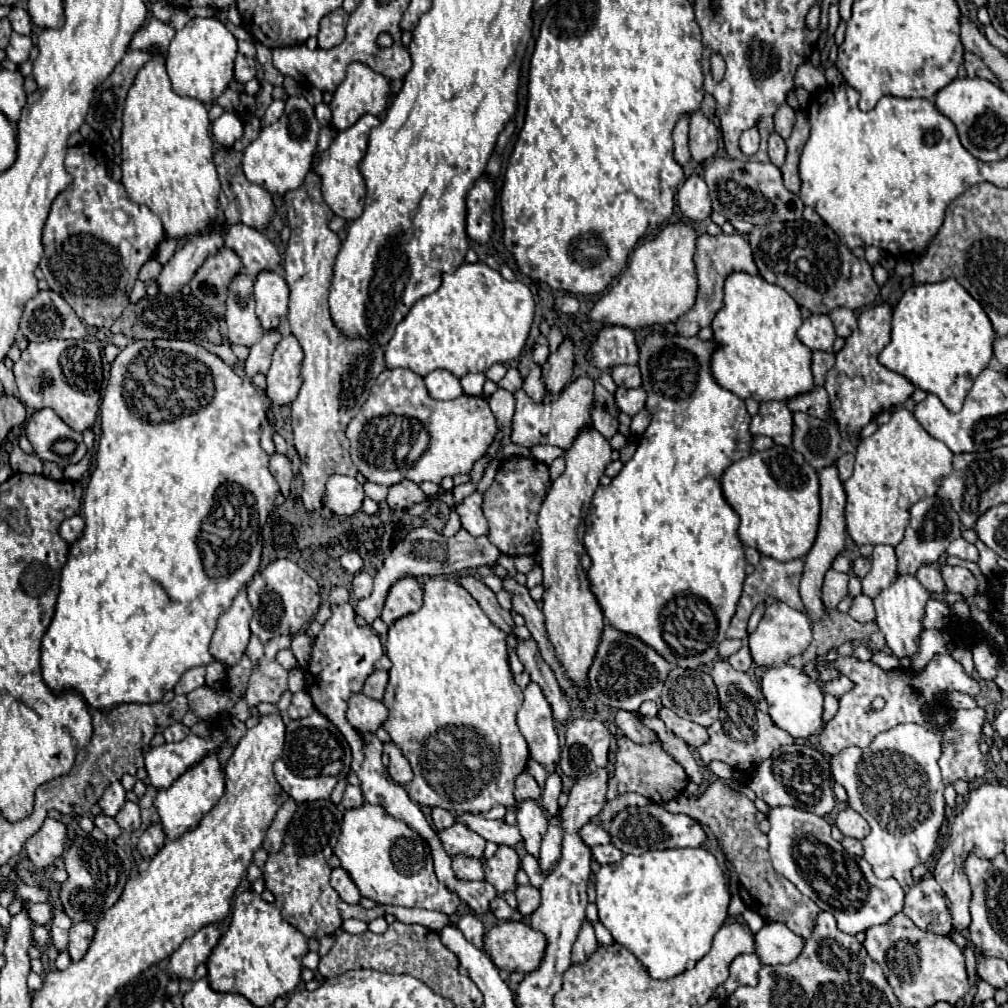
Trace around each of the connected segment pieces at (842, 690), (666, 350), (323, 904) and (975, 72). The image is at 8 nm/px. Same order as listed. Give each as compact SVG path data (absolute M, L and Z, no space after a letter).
M843 675L843 677L839 677L837 681L821 683L819 687L821 687L823 693L831 693L831 695L835 695L835 697L841 697L841 695L845 695L845 693L853 687L853 683L851 683L851 679L847 679L847 677Z
M653 329L641 339L639 369L643 375L643 389L647 391L647 409L651 411L651 423L645 429L645 433L641 435L641 443L639 443L635 455L623 465L621 473L615 479L611 479L609 485L601 485L595 491L593 501L591 501L591 511L585 519L585 537L583 537L585 551L593 561L587 575L591 581L591 587L597 595L597 601L603 609L605 619L615 629L637 635L641 641L651 645L659 655L663 655L671 665L679 665L679 667L687 667L687 669L697 669L701 665L709 665L717 657L717 647L725 639L725 631L729 627L731 617L735 615L735 605L741 597L741 587L745 581L745 551L743 551L743 543L737 537L739 515L725 501L725 495L721 489L721 477L723 477L723 471L731 463L753 453L753 447L751 447L753 435L749 431L751 415L745 409L745 401L741 401L735 393L723 389L719 383L715 383L715 379L711 375L711 351L715 351L715 343L701 341L697 335L695 337L667 335L667 333Z
M331 799L307 801L297 805L297 811L285 833L283 849L279 853L271 853L263 867L265 887L275 895L275 905L281 911L283 919L291 923L295 929L299 929L305 937L315 937L315 939L335 933L341 927L341 923L351 917L369 923L377 917L393 915L401 923L419 923L433 931L441 931L443 927L447 927L449 917L437 911L407 909L397 905L377 905L373 909L363 909L361 905L349 905L339 899L337 891L329 885L329 875L331 875L329 859L333 855L333 847L341 833L341 819L343 813L337 809L337 805Z
M965 53L965 67L967 67L967 75L969 77L981 77L981 79L987 79L991 83L997 83L995 75L989 71L989 67L975 55L975 53Z

